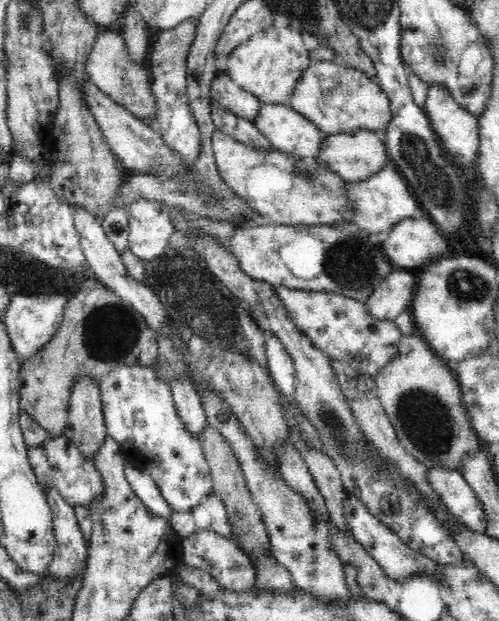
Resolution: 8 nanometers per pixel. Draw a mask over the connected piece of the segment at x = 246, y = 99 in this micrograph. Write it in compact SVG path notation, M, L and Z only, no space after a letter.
M219 72L211 85L211 99L244 121L253 121L259 115L262 103L258 97L239 87L224 72Z

